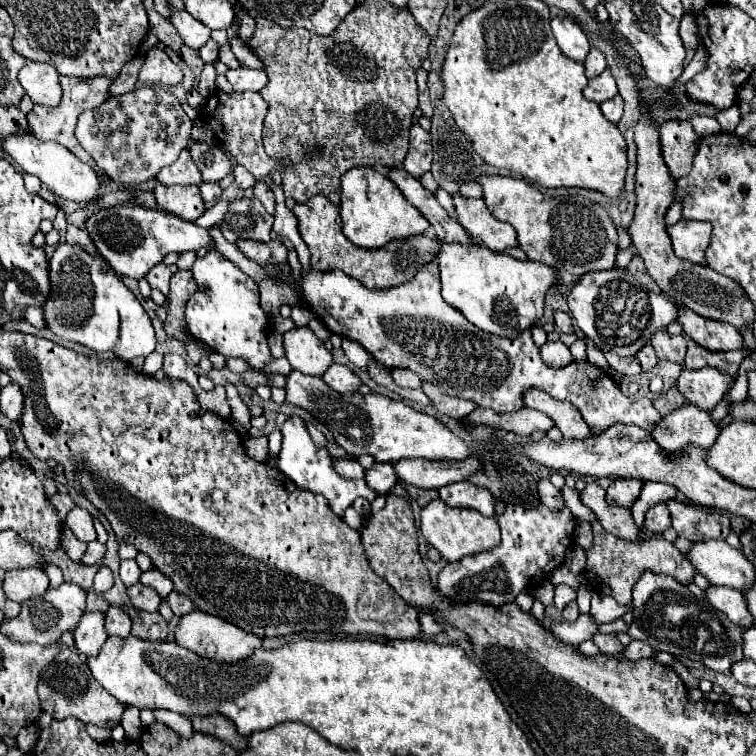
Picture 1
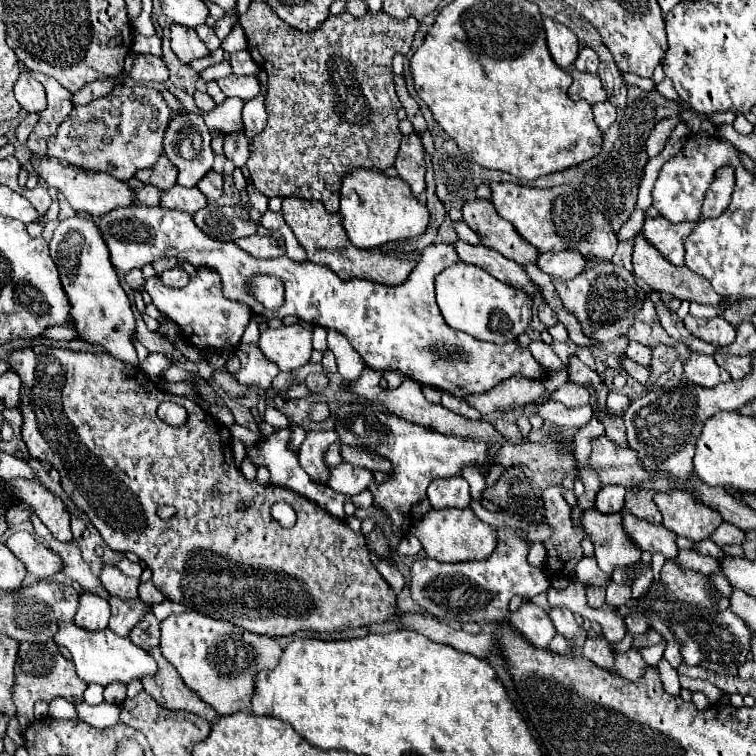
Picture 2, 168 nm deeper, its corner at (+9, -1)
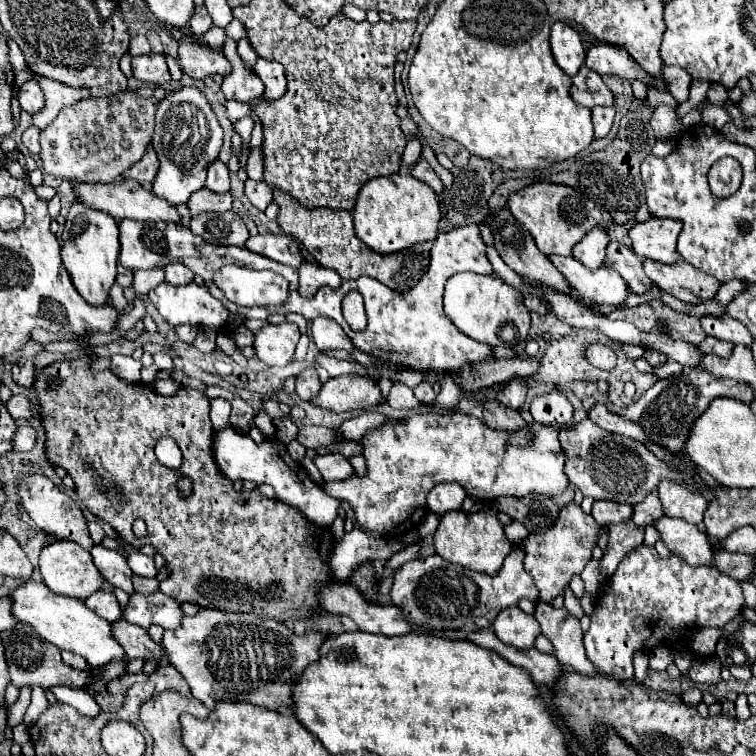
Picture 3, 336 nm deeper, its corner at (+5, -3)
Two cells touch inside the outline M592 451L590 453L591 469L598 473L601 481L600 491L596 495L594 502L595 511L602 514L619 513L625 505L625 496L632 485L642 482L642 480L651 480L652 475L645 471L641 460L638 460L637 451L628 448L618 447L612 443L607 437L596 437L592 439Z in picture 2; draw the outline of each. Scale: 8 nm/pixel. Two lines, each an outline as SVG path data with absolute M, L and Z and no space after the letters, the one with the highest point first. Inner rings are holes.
M603 436L592 439L591 446L589 464L598 473L601 487L622 485L628 491L642 480L651 480L652 475L645 471L641 460L638 460L637 451L630 446L618 447Z
M610 485L604 486L594 502L595 511L599 511L602 514L619 513L625 505L625 496L627 489L623 488L622 485Z

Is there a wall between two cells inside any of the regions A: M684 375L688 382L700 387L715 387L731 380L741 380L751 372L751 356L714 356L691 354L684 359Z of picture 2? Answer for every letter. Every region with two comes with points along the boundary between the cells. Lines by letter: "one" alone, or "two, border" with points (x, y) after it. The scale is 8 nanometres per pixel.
A: two, border (714, 356), (715, 362), (729, 374), (731, 379)

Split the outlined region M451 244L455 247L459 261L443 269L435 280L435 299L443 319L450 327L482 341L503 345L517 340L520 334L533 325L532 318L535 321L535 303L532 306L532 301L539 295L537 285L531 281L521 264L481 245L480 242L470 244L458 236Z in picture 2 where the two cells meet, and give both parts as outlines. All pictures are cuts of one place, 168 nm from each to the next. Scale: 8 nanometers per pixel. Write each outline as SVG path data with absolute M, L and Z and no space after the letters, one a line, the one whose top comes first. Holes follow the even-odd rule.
M460 236L456 237L451 244L455 247L459 261L476 265L499 281L508 283L511 287L517 287L517 290L533 295L534 298L538 297L537 285L531 281L521 264L504 257L490 247L481 245L480 242L470 244L464 239L460 239Z
M457 261L435 280L435 299L446 323L471 337L497 345L513 342L535 321L533 295L511 287L476 265Z

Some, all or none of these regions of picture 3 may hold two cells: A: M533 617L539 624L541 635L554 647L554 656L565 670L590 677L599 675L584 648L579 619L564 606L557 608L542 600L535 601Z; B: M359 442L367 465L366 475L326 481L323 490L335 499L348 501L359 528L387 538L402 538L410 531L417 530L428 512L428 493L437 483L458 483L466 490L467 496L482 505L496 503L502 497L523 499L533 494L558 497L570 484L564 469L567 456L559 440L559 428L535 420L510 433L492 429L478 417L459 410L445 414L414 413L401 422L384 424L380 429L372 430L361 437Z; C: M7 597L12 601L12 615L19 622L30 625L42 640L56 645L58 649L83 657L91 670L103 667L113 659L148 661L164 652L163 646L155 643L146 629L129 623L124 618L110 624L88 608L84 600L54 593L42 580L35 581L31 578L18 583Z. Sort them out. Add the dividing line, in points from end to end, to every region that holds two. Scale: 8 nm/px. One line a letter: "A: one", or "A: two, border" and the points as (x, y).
A: one
B: one
C: two, border (111, 624), (112, 635), (124, 650), (125, 657)

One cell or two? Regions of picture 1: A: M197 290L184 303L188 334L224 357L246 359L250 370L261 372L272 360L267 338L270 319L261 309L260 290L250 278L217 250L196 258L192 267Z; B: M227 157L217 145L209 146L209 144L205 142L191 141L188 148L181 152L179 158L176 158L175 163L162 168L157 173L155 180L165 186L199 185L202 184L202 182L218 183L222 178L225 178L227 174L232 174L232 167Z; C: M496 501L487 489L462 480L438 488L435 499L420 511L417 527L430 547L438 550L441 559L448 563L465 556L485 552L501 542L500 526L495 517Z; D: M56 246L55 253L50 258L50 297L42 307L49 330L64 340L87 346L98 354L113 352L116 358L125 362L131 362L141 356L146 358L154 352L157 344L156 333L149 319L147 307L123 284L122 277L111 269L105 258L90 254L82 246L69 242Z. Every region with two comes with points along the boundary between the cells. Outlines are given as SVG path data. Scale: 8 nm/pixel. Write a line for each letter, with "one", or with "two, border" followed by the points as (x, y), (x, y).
A: one
B: two, border (186, 149), (191, 160), (199, 170), (202, 181)
C: two, border (438, 499), (452, 507), (468, 507), (484, 515), (494, 516)
D: one

